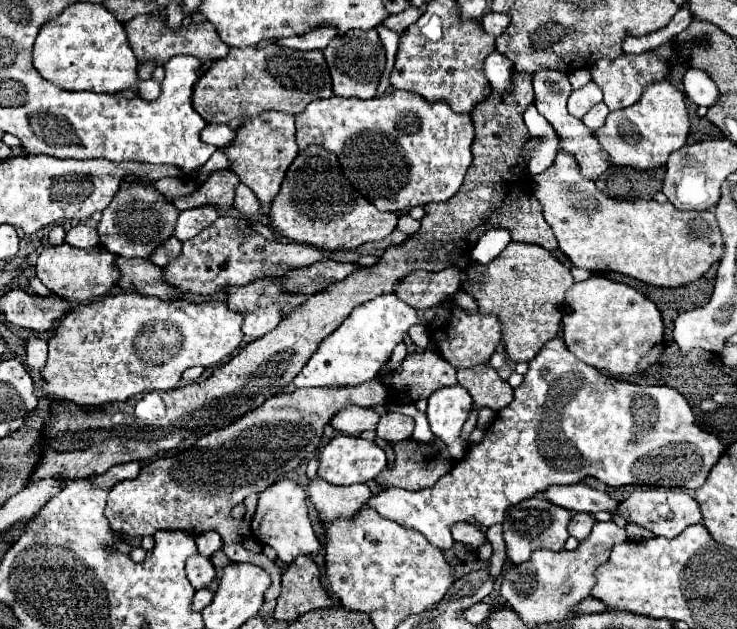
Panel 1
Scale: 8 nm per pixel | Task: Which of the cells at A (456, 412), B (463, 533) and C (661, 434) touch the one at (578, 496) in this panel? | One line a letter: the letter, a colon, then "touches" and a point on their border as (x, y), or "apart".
A: apart
B: apart
C: touches (558, 484)

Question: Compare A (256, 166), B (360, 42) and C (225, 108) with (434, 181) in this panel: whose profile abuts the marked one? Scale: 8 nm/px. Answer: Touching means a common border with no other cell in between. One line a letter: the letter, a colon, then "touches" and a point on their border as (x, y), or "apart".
A: touches (295, 134)
B: touches (354, 96)
C: touches (314, 100)

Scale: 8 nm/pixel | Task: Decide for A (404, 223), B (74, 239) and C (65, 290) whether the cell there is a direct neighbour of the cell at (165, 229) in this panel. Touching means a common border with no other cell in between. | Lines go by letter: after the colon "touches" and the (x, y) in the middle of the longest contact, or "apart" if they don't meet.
A: apart
B: touches (98, 234)
C: touches (107, 249)

